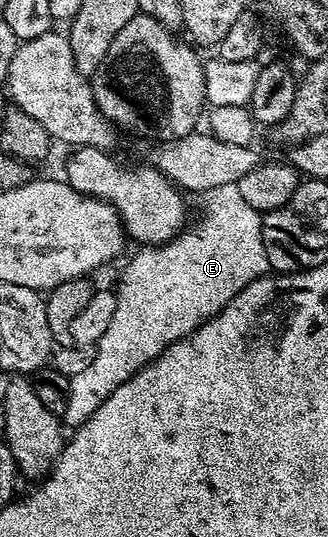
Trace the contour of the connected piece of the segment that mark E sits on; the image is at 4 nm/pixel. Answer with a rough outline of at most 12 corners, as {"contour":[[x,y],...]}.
{"contour":[[237,183],[142,247],[62,421],[271,272],[262,214]]}

